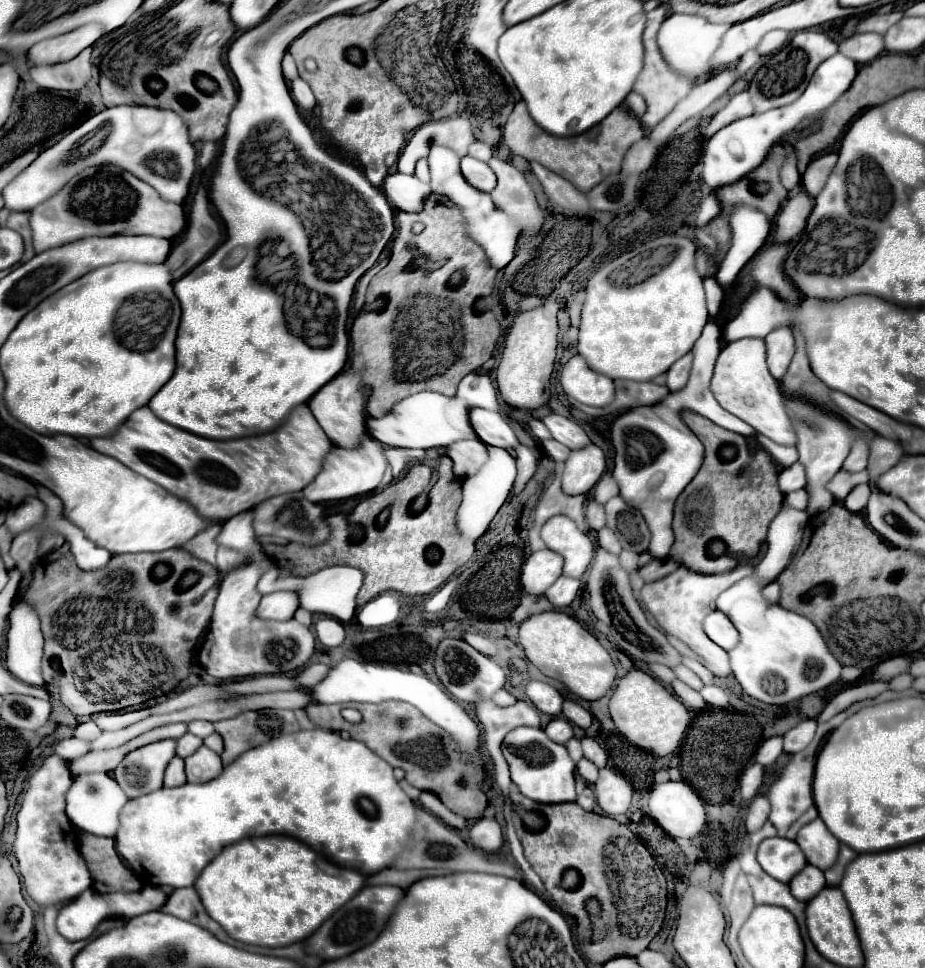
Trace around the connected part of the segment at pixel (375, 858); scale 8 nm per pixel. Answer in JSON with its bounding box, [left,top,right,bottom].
[116,728,416,888]

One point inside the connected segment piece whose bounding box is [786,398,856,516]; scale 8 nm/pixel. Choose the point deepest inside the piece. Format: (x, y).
(824, 441)

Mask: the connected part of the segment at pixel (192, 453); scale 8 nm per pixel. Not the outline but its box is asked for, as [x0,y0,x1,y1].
[90,404,332,522]

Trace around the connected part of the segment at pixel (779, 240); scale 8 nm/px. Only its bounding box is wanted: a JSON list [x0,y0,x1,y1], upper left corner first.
[772,190,814,244]

